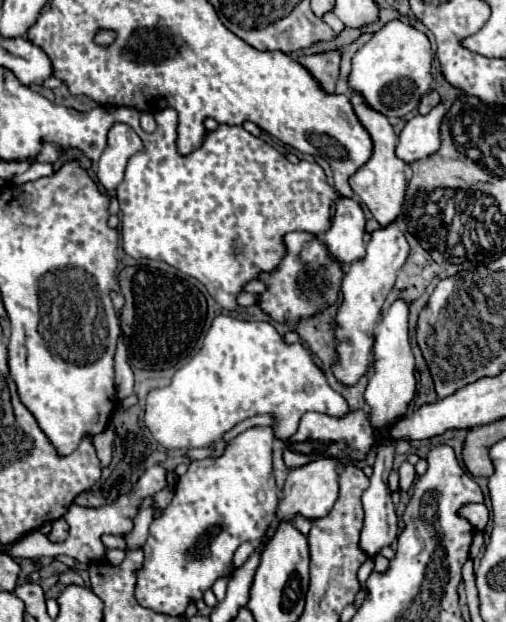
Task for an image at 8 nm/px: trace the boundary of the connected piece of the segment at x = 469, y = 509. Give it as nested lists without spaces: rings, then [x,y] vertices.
[[[467,503],[461,507],[459,515],[465,517],[477,531],[483,531],[487,525],[487,519],[489,519],[489,511],[483,503]]]

